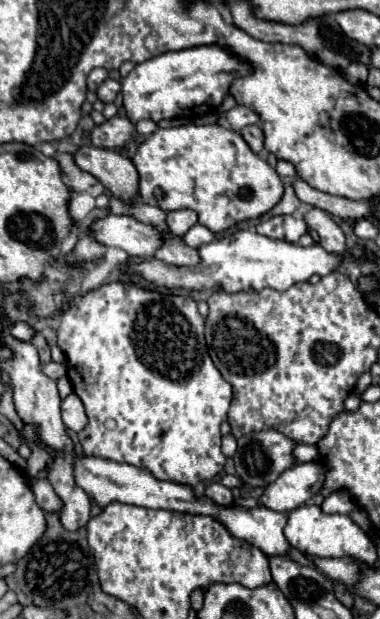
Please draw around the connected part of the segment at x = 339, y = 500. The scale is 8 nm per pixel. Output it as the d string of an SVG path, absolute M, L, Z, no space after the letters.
M338 490L332 492L328 498L324 498L322 502L322 512L326 514L348 514L354 508L354 500L346 490Z

